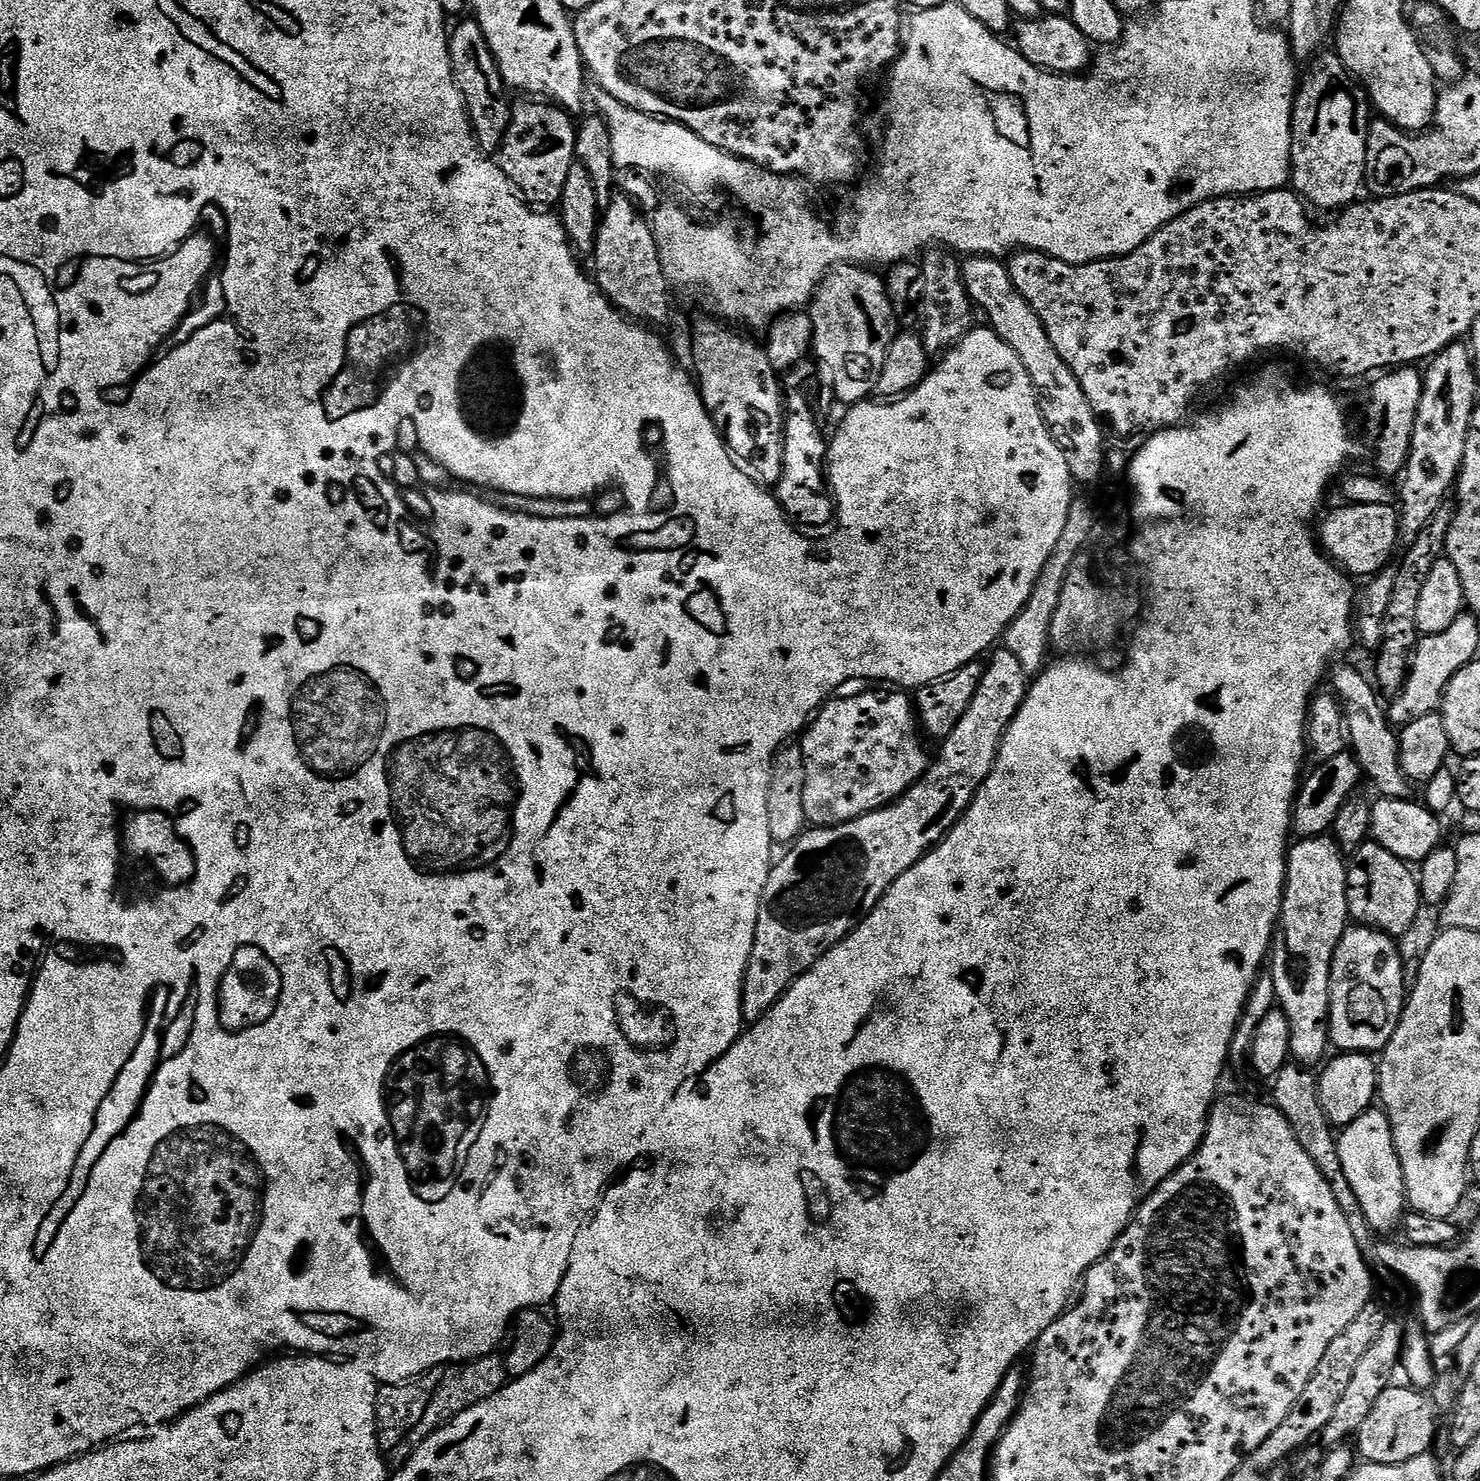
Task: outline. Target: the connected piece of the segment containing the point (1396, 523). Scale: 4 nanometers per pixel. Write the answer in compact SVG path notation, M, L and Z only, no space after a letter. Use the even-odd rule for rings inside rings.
M1345 503L1344 508L1336 508L1324 520L1324 525L1319 525L1318 540L1322 545L1323 551L1335 563L1339 564L1349 576L1353 578L1372 578L1377 574L1383 573L1384 568L1392 560L1392 555L1396 552L1396 543L1401 543L1400 534L1400 513L1391 504L1382 506L1362 506L1361 504Z

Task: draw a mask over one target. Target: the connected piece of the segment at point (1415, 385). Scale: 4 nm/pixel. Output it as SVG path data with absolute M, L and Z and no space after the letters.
M1401 366L1381 375L1368 396L1368 436L1376 447L1375 471L1388 478L1395 477L1395 472L1403 473L1408 467L1414 422L1424 390L1421 373L1416 370L1412 366Z

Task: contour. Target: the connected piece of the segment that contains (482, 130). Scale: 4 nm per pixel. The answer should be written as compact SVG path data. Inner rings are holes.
M475 18L467 19L461 19L461 24L453 27L448 37L452 77L464 95L464 105L468 107L468 118L472 121L472 131L476 133L480 148L483 152L496 154L512 120L512 104L498 62L490 50L490 42L486 42L486 34L482 34L482 26Z

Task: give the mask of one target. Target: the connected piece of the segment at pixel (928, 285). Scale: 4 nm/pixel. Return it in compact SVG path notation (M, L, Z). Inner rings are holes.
M948 250L929 251L923 257L920 269L922 282L918 287L922 293L922 309L924 308L924 345L933 357L940 358L977 327L978 309L966 290L964 269L959 255Z

